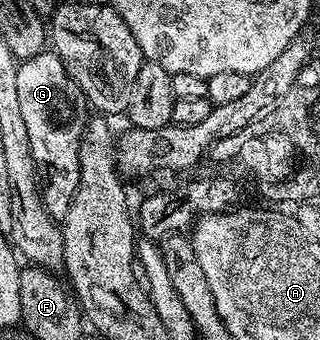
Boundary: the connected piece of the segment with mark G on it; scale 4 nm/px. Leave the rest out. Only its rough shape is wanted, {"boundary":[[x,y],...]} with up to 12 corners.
{"boundary":[[51,50],[20,63],[18,98],[46,213],[78,189],[84,94]]}

